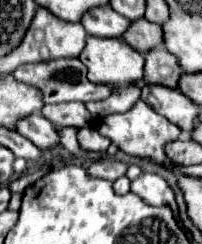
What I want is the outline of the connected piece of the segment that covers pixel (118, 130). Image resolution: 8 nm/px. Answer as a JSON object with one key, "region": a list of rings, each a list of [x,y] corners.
{"region":[[[138,100],[128,112],[124,112],[124,114],[110,114],[110,116],[98,120],[94,126],[96,126],[96,130],[102,136],[110,138],[112,144],[116,144],[122,152],[132,154],[132,156],[140,156],[140,158],[150,158],[150,160],[154,160],[158,164],[170,162],[166,158],[166,154],[164,154],[164,146],[180,136],[180,128],[178,126],[168,122],[164,116],[158,116],[142,100]]]}

